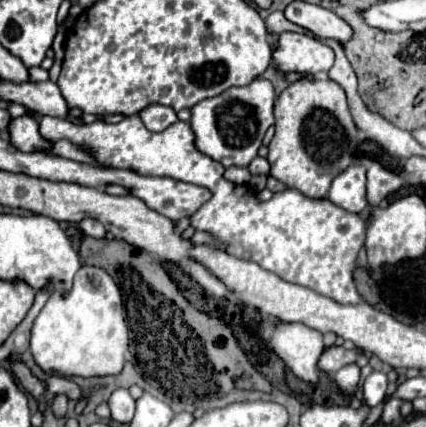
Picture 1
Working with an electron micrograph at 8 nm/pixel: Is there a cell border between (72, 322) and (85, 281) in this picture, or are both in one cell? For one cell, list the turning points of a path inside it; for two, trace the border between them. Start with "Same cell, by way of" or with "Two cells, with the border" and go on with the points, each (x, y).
Same cell, by way of (85, 302)

